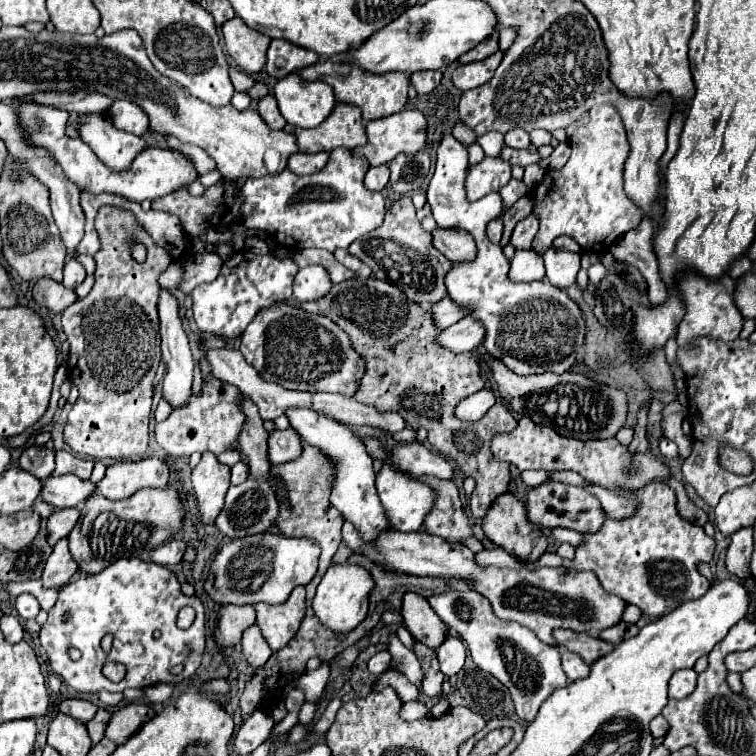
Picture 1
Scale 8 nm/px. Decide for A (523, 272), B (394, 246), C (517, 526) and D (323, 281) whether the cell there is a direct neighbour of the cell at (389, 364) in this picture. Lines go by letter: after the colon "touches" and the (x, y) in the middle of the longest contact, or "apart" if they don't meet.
A: apart
B: touches (401, 290)
C: touches (492, 503)
D: touches (319, 297)

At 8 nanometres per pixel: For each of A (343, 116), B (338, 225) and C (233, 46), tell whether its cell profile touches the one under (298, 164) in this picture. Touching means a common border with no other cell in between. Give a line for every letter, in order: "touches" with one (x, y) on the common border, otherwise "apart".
A: touches (314, 152)
B: touches (309, 173)
C: apart

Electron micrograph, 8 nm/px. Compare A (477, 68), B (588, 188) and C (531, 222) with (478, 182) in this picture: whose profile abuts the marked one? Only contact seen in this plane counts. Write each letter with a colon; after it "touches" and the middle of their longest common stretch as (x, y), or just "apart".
A: apart
B: apart
C: apart

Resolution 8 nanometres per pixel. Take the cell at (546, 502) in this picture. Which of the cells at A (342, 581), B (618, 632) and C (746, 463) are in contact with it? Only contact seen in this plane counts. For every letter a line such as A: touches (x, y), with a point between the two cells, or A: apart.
A: apart
B: apart
C: apart

